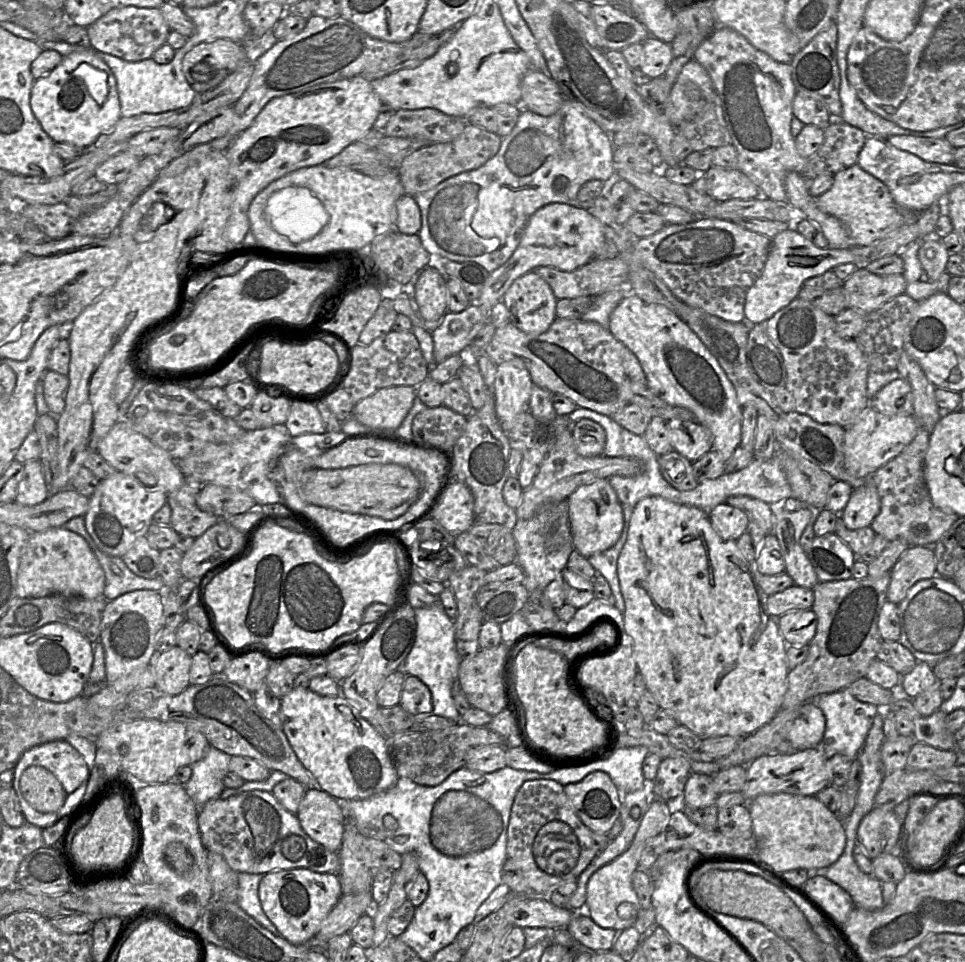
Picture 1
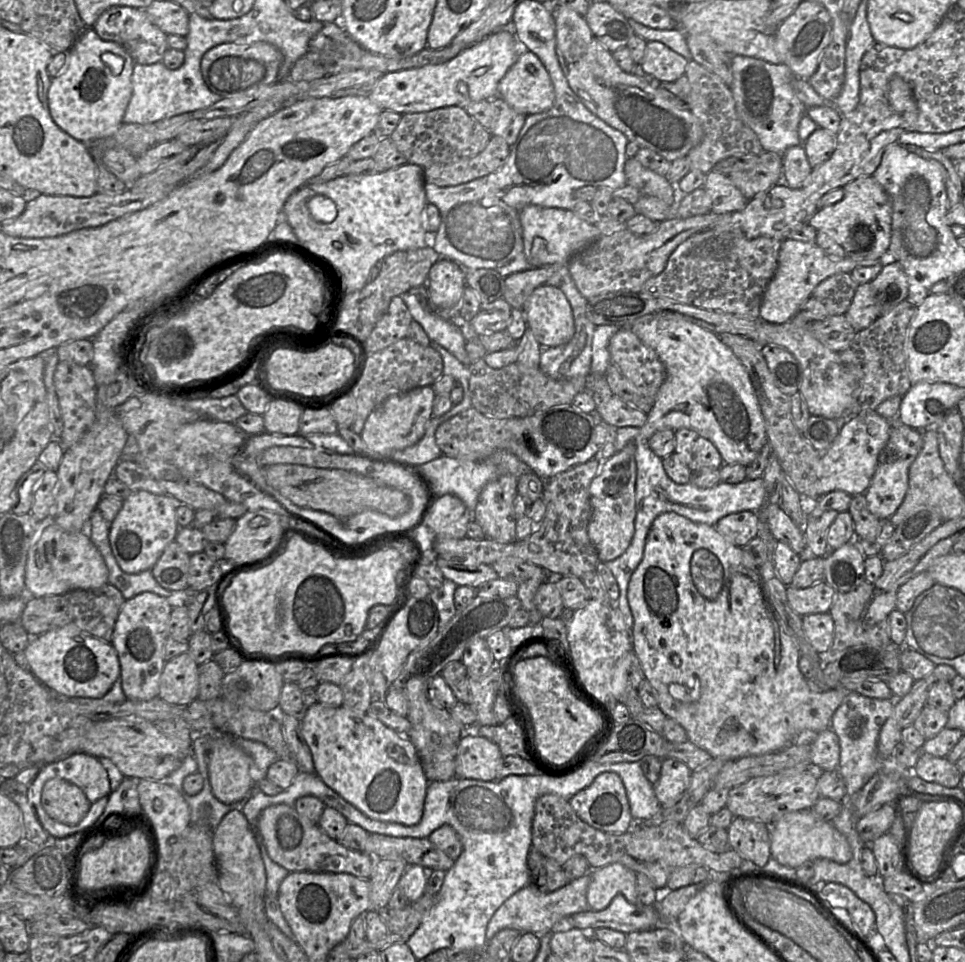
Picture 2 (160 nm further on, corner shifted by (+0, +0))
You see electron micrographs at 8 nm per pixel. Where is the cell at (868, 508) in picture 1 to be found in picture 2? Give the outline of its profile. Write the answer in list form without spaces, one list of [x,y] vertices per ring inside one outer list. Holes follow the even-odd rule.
[[[892,422],[889,439],[878,457],[878,464],[872,481],[864,495],[868,509],[880,519],[890,518],[904,500],[908,489],[908,473],[913,461],[923,446],[923,431],[907,425]]]

